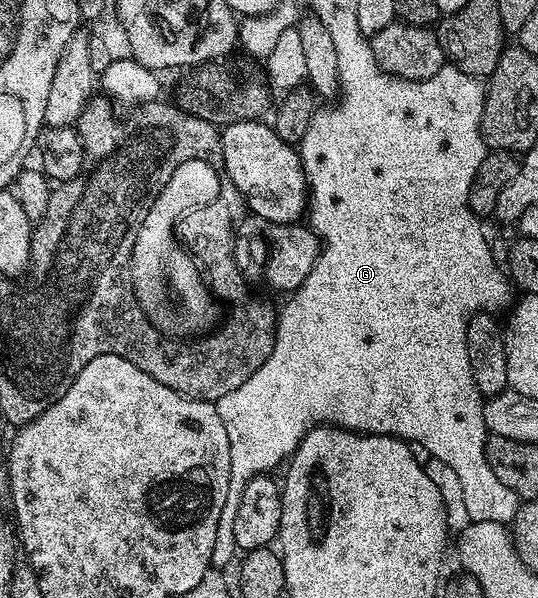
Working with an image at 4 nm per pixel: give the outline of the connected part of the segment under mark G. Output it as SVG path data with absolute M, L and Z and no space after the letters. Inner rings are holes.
M356 19L346 21L342 25L342 33L350 41L347 49L336 49L339 63L340 100L337 107L342 111L342 117L350 117L350 121L342 121L338 125L338 117L334 117L330 107L319 108L310 121L308 131L304 131L304 139L297 146L297 153L302 158L303 171L306 173L306 183L309 186L308 225L313 229L321 241L321 253L311 269L311 273L304 279L301 286L289 294L287 303L278 313L278 325L274 328L274 346L268 359L236 391L228 391L216 403L220 411L220 419L224 419L224 427L228 431L228 447L232 451L232 475L228 479L228 499L224 503L224 511L220 511L220 523L216 527L216 543L212 543L210 564L215 570L225 570L225 565L233 559L234 553L239 552L236 535L232 535L232 523L236 519L236 507L240 507L240 495L244 487L254 477L269 474L278 464L294 456L296 447L304 439L308 430L316 425L337 425L339 429L349 429L351 433L379 433L389 437L398 437L401 441L413 443L426 455L440 459L440 463L448 463L452 471L460 479L460 487L464 487L464 504L471 521L484 523L500 523L506 525L513 522L520 504L518 494L514 493L492 471L486 462L486 439L488 430L482 419L483 398L472 379L472 371L468 363L468 343L466 342L466 325L474 313L490 313L494 309L505 310L511 304L511 282L507 274L494 262L494 253L486 242L486 233L482 230L479 214L470 209L470 187L474 182L476 171L488 152L488 146L482 137L482 108L486 98L486 85L479 78L468 75L464 71L453 67L444 67L436 71L426 81L413 81L406 85L408 79L393 77L386 73L376 63L374 52L369 40L363 38ZM390 117L412 118L411 133L362 133L362 137L338 137L338 133L350 133L350 129L390 129Z

